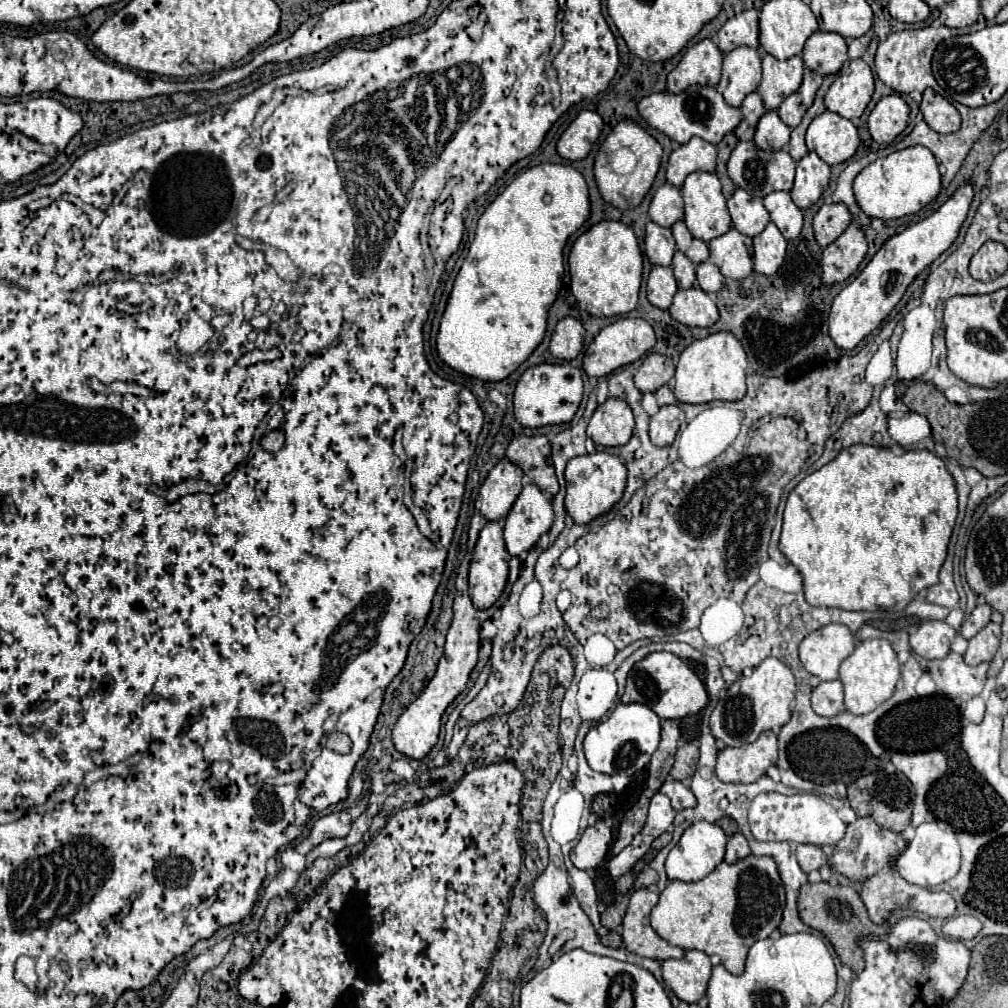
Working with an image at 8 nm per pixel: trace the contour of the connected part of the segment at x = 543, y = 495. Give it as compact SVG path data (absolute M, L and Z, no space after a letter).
M526 484L506 516L504 540L510 556L528 552L554 522L553 496L536 484Z

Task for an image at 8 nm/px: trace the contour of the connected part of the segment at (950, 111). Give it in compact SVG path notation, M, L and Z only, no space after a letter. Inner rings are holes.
M932 88L924 90L920 110L924 114L926 124L936 130L938 134L952 134L960 128L960 114L958 110Z

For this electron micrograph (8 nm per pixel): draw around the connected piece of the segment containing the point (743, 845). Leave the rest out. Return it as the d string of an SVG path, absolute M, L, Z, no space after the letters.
M736 832L728 838L728 846L726 846L726 862L736 862L740 858L746 858L750 854L750 846L746 842L746 838Z

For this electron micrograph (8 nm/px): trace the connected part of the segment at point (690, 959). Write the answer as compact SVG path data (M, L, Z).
M688 950L684 958L662 962L662 978L666 986L688 1004L698 1002L706 994L710 972L710 958L698 950Z

